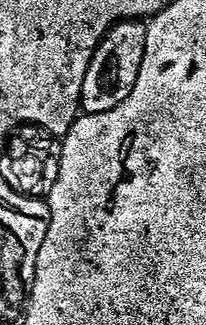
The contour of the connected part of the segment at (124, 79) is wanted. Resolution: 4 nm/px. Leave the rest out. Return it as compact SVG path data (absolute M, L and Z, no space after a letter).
M139 19L117 20L109 28L108 33L98 42L90 58L90 66L86 66L86 78L82 78L80 107L85 113L107 114L130 94L130 90L134 90L145 46L146 27Z

